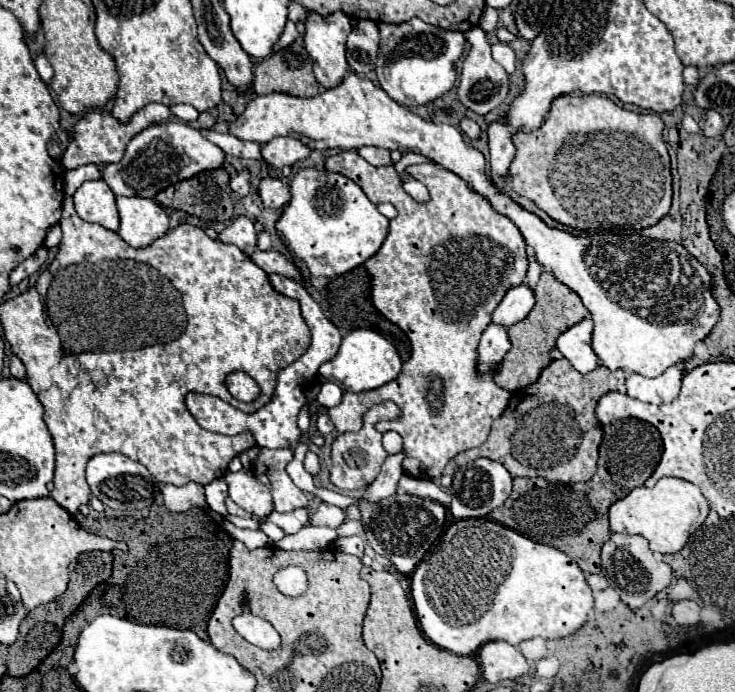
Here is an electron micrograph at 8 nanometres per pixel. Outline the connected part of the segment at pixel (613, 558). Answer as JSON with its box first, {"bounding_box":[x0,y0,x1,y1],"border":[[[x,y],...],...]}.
{"bounding_box":[601,534,673,608],"border":[[[611,534],[611,538],[603,544],[601,566],[609,586],[617,590],[617,594],[629,608],[641,608],[659,590],[665,590],[673,580],[673,570],[649,550],[649,542],[641,536],[631,534]]]}

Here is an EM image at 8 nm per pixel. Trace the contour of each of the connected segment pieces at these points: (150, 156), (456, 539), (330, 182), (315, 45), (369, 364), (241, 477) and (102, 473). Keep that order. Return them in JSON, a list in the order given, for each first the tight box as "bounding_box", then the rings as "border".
[{"bounding_box":[103,122,225,198],"border":[[[165,122],[153,124],[127,144],[125,156],[117,164],[107,164],[103,170],[103,180],[117,196],[143,196],[153,198],[159,190],[185,180],[193,178],[195,174],[211,168],[219,168],[225,162],[225,154],[221,148],[211,144],[197,128],[185,122]]]},{"bounding_box":[411,517,593,654],"border":[[[487,517],[453,522],[428,553],[411,574],[411,596],[423,634],[453,654],[475,654],[491,640],[505,640],[521,650],[521,642],[535,636],[563,638],[579,630],[593,608],[591,588],[573,558]]]},{"bounding_box":[275,168,389,278],"border":[[[305,168],[291,180],[291,202],[283,208],[275,230],[285,238],[285,246],[295,262],[305,264],[311,276],[333,278],[377,254],[387,236],[389,220],[347,176]]]},{"bounding_box":[303,10,351,88],"border":[[[311,10],[307,12],[303,40],[305,40],[307,52],[313,60],[315,78],[323,88],[337,86],[349,74],[349,64],[345,60],[345,40],[347,40],[349,32],[351,32],[351,18],[341,10],[337,10],[333,14],[323,14],[323,16],[317,12],[311,12]]]},{"bounding_box":[319,328,401,392],"border":[[[363,328],[351,330],[347,336],[343,336],[343,342],[341,342],[335,358],[331,358],[329,362],[319,366],[321,380],[333,382],[349,392],[363,392],[363,390],[379,388],[379,386],[395,380],[399,372],[401,372],[401,358],[397,354],[395,346],[389,340],[385,340],[383,336],[379,336],[377,332],[363,330]]]},{"bounding_box":[225,470,273,516],"border":[[[239,470],[239,472],[227,472],[225,482],[229,486],[229,498],[249,510],[253,516],[267,516],[273,510],[273,500],[269,494],[269,488],[261,482],[257,482],[255,474],[251,470]]]},{"bounding_box":[87,454,155,512],"border":[[[97,454],[87,462],[87,484],[91,494],[113,510],[135,512],[153,504],[155,482],[149,470],[123,454]]]}]

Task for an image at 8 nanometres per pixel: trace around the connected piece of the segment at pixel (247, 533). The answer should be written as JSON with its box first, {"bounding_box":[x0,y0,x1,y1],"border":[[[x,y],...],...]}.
{"bounding_box":[223,522,271,550],"border":[[[223,522],[223,528],[237,540],[241,540],[249,550],[261,548],[261,546],[271,546],[271,538],[263,530],[237,530],[233,524]]]}

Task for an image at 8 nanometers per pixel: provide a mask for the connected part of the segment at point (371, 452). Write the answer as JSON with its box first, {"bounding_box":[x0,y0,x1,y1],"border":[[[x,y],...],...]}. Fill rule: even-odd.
{"bounding_box":[331,426,387,488],"border":[[[363,426],[359,432],[345,432],[339,434],[333,442],[333,450],[331,450],[331,484],[335,484],[337,488],[363,488],[369,486],[377,474],[379,468],[383,464],[383,460],[387,458],[387,452],[381,444],[381,434],[373,428],[373,426]]]}

